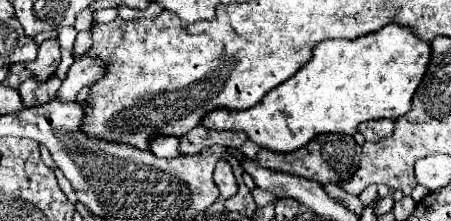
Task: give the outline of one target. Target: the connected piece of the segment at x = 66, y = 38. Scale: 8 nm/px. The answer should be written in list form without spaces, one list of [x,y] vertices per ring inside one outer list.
[[[66,26],[66,28],[58,30],[58,42],[60,42],[60,50],[62,50],[62,62],[60,62],[58,70],[56,70],[56,76],[60,80],[64,80],[70,64],[74,62],[74,56],[72,56],[74,40],[76,40],[76,30],[72,26]]]

